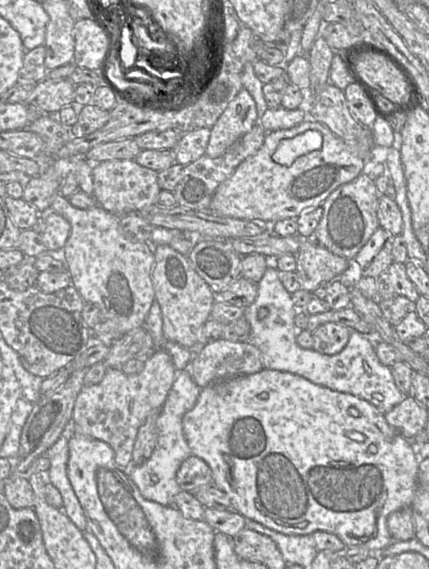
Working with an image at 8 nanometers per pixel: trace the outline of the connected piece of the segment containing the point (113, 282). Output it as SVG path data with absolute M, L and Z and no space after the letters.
M56 193L52 199L51 208L55 213L67 219L71 225L69 237L59 256L66 264L72 285L84 302L97 305L100 310L100 322L102 320L113 321L123 334L144 326L147 314L155 300L151 278L155 262L153 246L149 242L128 240L119 228L119 217L107 212L99 205L89 209L78 209L72 206L67 198Z

